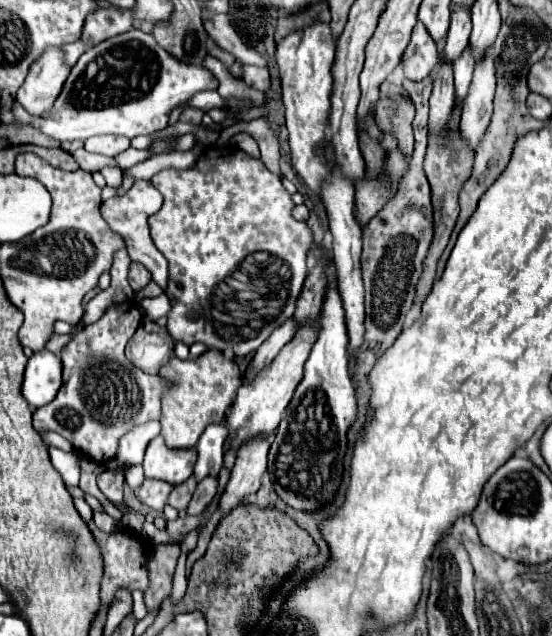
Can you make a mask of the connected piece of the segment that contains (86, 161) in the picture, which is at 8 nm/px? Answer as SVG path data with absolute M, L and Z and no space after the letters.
M78 149L74 153L74 159L78 161L78 165L80 165L82 171L104 169L104 167L118 167L118 163L114 159L108 159L108 157L102 157L102 155L92 155L86 149Z

